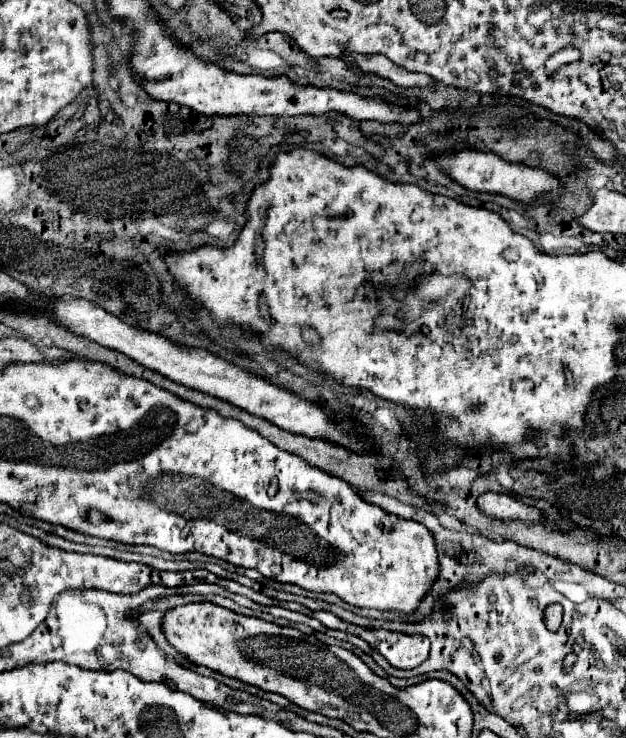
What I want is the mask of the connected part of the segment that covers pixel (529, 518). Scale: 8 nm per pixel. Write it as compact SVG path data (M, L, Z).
M487 492L477 500L479 508L493 518L503 518L503 520L525 520L525 522L537 522L541 520L541 512L537 508L525 506L523 502L517 502L511 496L505 494L493 494Z

